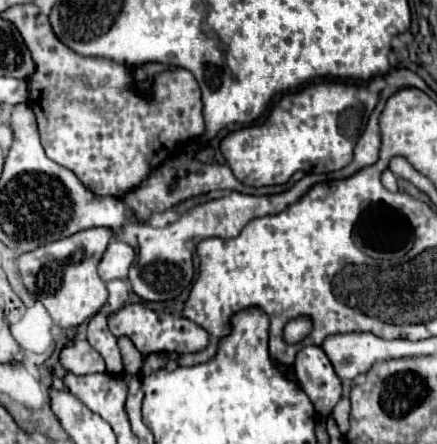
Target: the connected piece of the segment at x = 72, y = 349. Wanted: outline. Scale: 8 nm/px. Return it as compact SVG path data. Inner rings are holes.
M71 335L67 345L59 353L61 365L75 373L75 375L87 375L87 373L101 373L105 369L103 357L87 343L87 339L79 335Z

